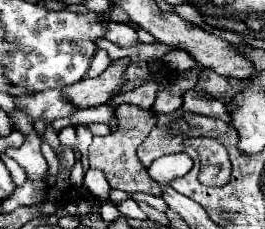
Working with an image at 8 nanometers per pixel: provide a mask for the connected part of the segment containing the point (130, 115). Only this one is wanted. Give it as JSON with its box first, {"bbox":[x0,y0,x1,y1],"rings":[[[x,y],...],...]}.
{"bbox":[87,104,161,196],"rings":[[[121,104],[115,110],[115,116],[117,116],[117,122],[119,122],[117,132],[109,134],[109,136],[101,136],[101,138],[95,136],[93,138],[93,142],[89,146],[89,152],[87,152],[89,166],[101,170],[107,176],[109,186],[115,188],[115,190],[123,190],[123,192],[129,192],[129,194],[131,192],[147,192],[147,194],[153,194],[153,196],[161,196],[159,184],[149,178],[147,170],[141,166],[141,162],[139,162],[139,158],[135,154],[137,146],[149,136],[149,132],[157,124],[155,112],[143,110],[143,108],[133,106],[133,104]]]}

